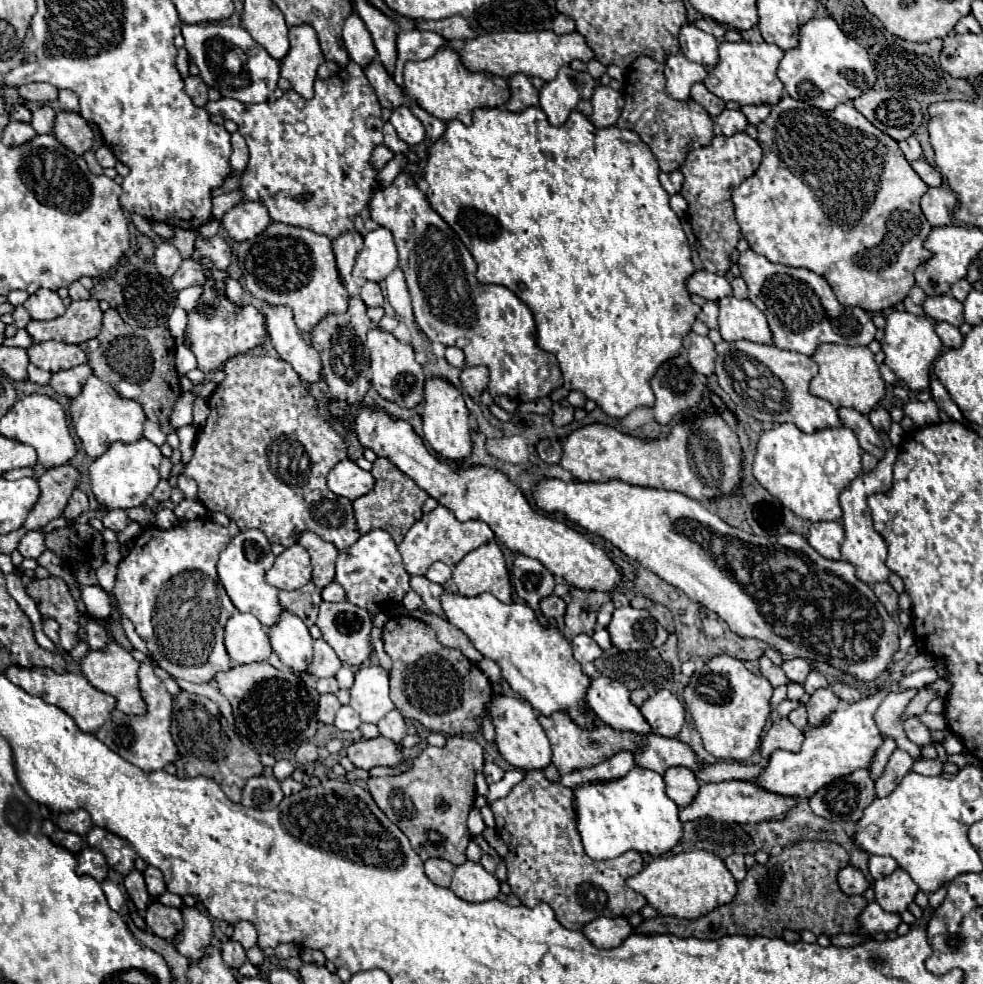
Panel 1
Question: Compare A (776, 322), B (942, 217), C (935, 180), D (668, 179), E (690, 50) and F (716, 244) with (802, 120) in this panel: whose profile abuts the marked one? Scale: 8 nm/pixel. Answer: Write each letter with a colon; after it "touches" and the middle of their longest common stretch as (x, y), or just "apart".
A: touches (813, 272)
B: touches (921, 208)
C: touches (918, 175)
D: apart
E: apart
F: touches (742, 182)

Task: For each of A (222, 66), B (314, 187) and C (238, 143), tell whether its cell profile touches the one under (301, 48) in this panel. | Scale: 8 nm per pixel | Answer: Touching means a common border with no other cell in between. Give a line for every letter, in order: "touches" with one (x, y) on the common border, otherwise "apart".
A: touches (279, 71)
B: touches (301, 95)
C: apart

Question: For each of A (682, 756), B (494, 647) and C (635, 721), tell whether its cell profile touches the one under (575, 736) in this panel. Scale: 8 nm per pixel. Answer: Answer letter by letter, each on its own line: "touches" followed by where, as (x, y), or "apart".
A: touches (643, 745)
B: touches (570, 717)
C: touches (618, 729)

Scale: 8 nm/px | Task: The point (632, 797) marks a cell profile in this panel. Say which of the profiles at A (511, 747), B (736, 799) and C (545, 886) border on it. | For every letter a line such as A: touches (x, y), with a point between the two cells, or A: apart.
A: apart
B: touches (678, 816)
C: touches (582, 842)

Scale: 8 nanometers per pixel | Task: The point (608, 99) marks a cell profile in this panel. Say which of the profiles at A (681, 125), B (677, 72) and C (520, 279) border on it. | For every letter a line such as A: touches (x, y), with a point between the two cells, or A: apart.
A: touches (622, 108)
B: apart
C: touches (599, 127)

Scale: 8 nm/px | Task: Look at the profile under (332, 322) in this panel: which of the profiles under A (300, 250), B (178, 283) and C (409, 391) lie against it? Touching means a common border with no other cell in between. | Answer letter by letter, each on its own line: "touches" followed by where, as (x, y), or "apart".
A: touches (330, 314)
B: apart
C: touches (368, 353)

